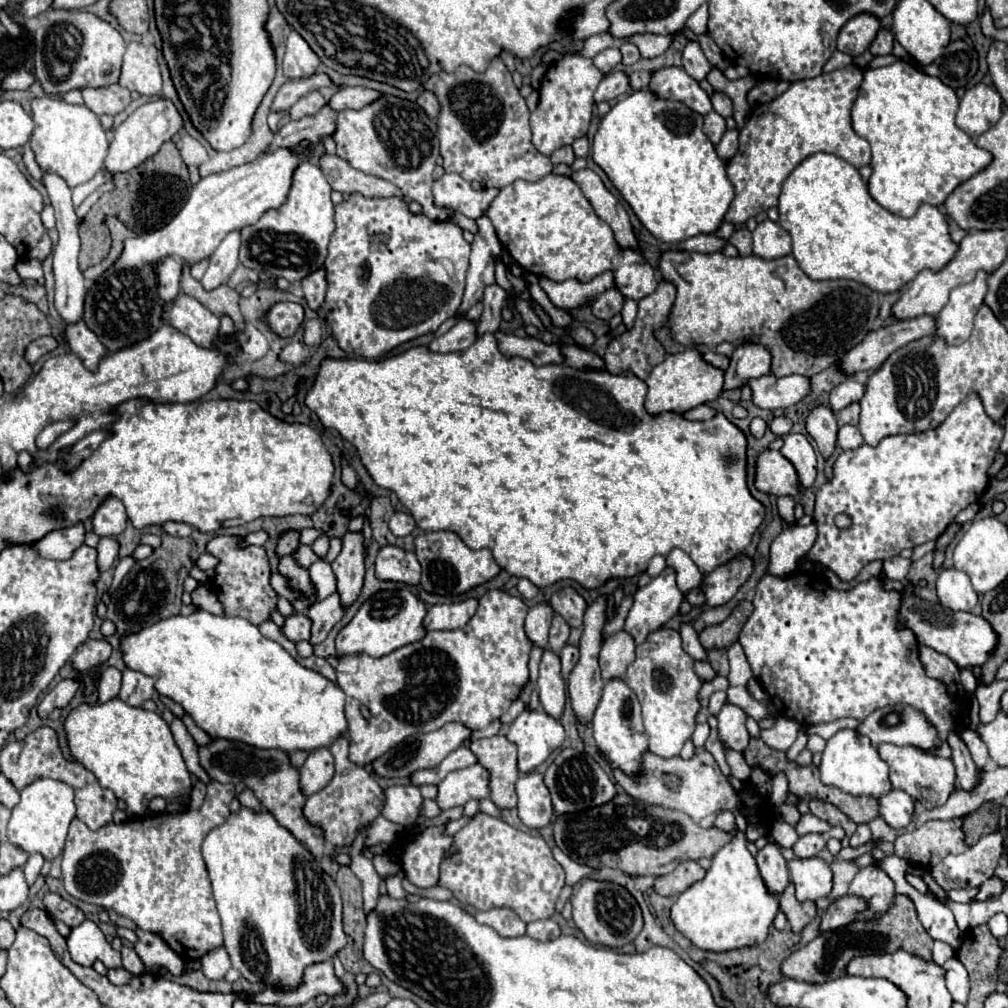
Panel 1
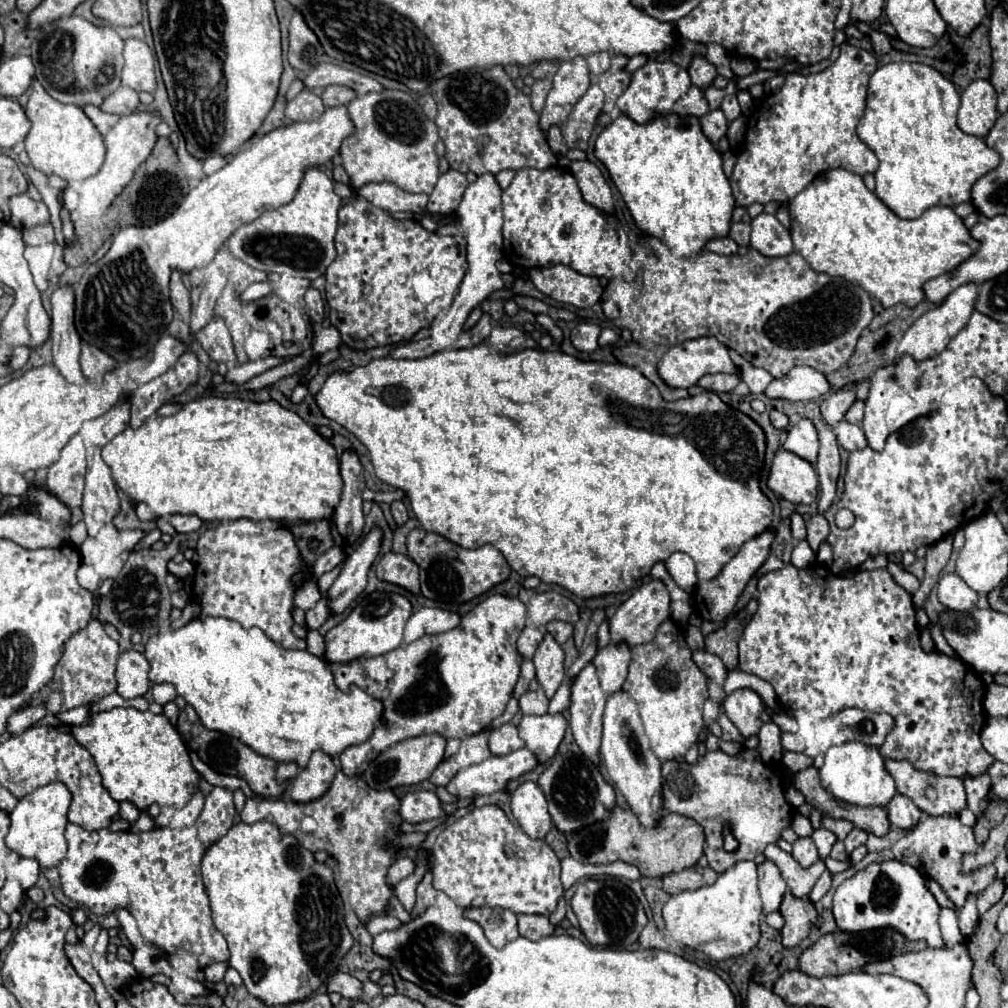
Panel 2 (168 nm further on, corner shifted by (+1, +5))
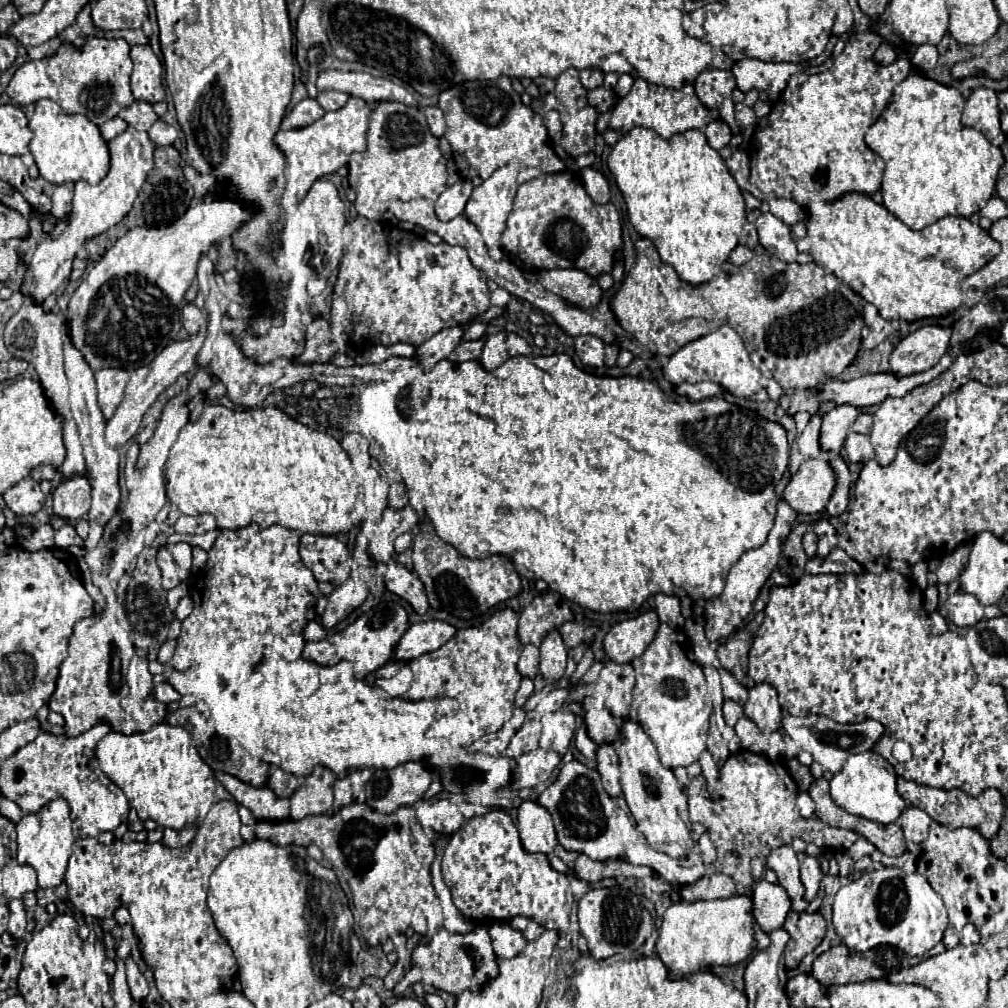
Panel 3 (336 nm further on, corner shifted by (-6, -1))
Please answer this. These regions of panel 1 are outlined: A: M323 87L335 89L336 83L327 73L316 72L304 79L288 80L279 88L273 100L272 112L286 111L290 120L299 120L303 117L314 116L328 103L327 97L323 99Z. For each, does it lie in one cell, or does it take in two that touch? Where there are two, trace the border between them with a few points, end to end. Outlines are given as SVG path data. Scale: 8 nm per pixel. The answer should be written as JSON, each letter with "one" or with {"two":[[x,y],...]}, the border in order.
{"A":{"two":[[322,91],[318,89],[309,92],[299,98],[286,112]]}}

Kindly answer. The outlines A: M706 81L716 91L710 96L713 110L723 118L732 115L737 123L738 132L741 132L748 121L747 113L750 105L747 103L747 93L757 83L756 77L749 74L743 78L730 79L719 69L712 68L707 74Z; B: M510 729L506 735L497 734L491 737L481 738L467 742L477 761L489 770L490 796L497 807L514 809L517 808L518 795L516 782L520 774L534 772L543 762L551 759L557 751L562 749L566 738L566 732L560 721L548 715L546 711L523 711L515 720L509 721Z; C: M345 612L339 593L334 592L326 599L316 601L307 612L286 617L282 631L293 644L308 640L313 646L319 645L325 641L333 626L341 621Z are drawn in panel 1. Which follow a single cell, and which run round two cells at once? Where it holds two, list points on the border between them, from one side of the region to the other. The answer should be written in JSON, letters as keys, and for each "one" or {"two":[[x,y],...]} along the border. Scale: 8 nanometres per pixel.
{"A":{"two":[[716,92],[724,92],[730,98],[732,116]]},"B":{"two":[[506,735],[517,748],[517,767],[521,773]]},"C":{"two":[[305,613],[311,621],[308,640]]}}

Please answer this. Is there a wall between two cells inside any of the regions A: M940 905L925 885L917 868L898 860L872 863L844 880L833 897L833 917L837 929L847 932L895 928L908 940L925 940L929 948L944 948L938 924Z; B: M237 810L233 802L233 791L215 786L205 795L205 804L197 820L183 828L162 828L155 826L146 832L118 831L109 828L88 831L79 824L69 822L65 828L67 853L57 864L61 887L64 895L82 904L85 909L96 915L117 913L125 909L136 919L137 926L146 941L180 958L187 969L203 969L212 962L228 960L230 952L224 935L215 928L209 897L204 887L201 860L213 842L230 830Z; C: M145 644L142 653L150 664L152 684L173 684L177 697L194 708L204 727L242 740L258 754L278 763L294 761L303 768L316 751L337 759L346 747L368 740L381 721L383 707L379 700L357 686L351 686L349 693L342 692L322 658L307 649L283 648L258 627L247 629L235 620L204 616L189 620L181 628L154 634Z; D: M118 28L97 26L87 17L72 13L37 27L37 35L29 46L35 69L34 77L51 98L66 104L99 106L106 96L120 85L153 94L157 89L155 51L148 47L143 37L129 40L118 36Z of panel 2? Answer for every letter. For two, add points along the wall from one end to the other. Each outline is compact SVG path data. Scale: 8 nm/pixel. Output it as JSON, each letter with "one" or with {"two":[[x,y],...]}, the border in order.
{"A":"one","B":"one","C":"one","D":{"two":[[125,38],[122,49],[123,64],[120,70],[121,84]]}}

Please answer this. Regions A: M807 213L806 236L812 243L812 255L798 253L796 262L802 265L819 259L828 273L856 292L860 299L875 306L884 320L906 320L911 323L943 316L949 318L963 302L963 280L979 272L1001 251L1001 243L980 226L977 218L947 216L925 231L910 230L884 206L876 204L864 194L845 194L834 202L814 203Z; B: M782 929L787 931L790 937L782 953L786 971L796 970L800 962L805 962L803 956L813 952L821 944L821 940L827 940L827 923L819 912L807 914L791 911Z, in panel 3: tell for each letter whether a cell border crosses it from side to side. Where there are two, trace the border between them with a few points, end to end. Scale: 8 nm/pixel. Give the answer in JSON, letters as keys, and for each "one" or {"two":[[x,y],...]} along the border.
{"A":"one","B":"one"}

